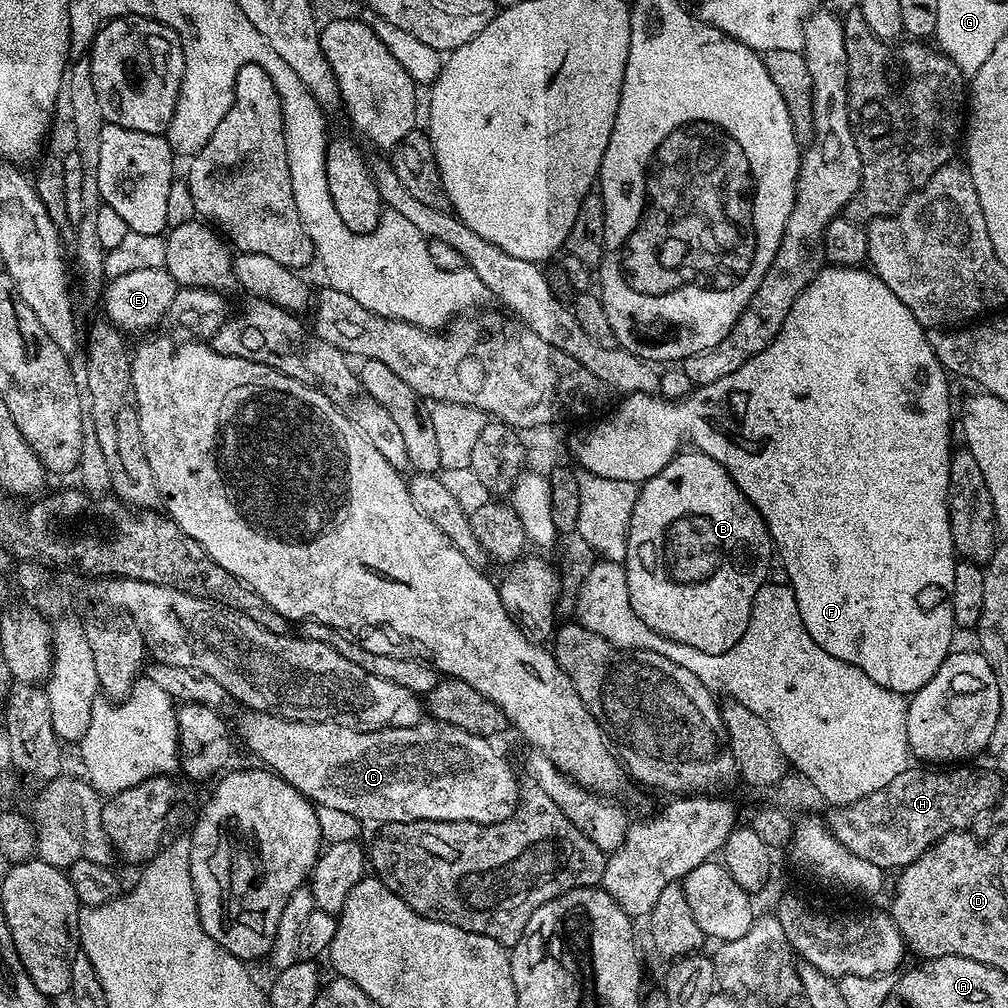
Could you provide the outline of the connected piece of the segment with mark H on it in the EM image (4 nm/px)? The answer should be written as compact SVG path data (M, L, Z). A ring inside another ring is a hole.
M909 766L894 782L886 782L882 790L866 794L858 802L827 809L828 829L846 850L885 870L905 868L946 834L967 829L971 820L979 816L981 819L1000 796L1002 777L991 767L952 766L947 770L916 767L920 766Z

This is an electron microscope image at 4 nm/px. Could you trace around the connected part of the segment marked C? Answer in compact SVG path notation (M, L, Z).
M251 710L241 711L240 716L240 736L244 739L244 744L257 756L259 763L267 768L269 772L276 773L277 776L294 786L313 805L321 809L329 808L332 812L345 812L348 816L353 816L356 820L373 820L373 825L389 824L390 822L418 822L419 820L465 820L475 824L501 824L506 818L513 816L520 803L522 787L516 781L516 776L512 773L512 768L508 765L508 760L500 756L500 752L495 748L491 739L484 739L474 733L468 733L456 725L433 722L431 719L421 719L420 723L410 728L380 728L372 731L359 731L354 728L347 728L345 725L332 724L326 721L292 721L284 717L272 716L270 713L256 712Z

